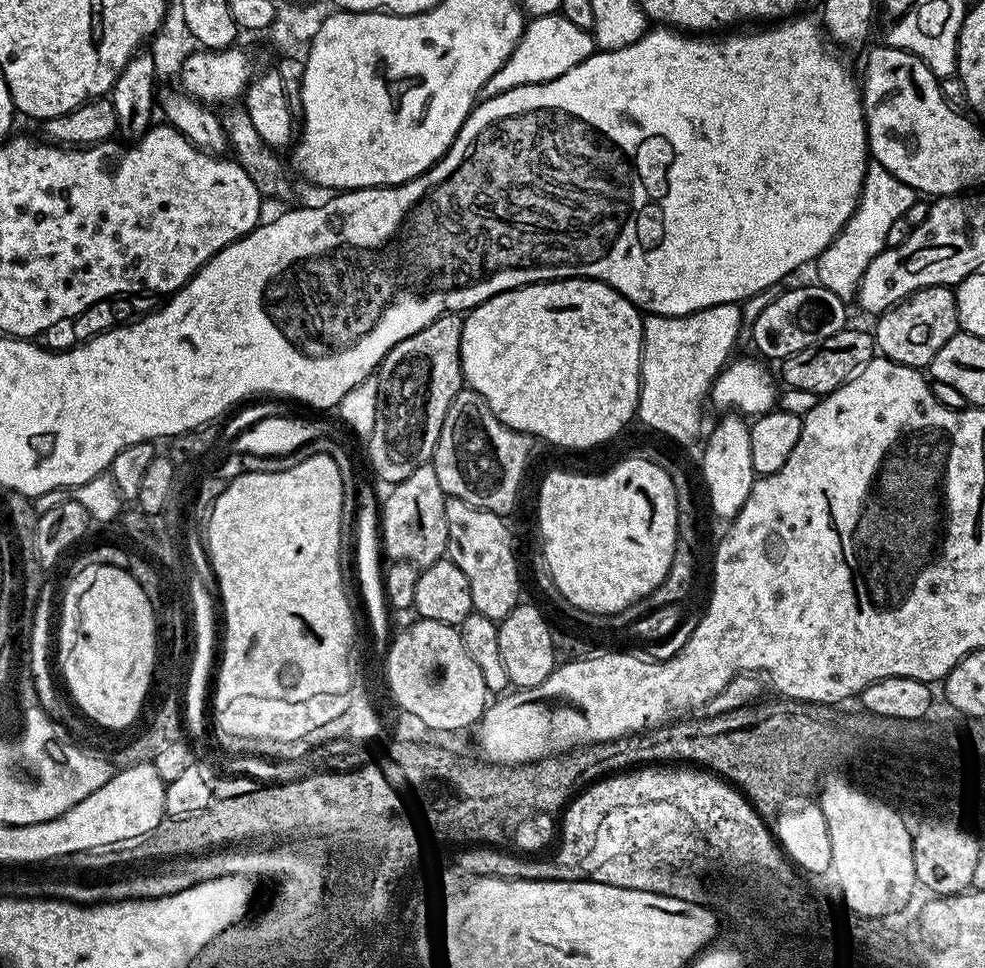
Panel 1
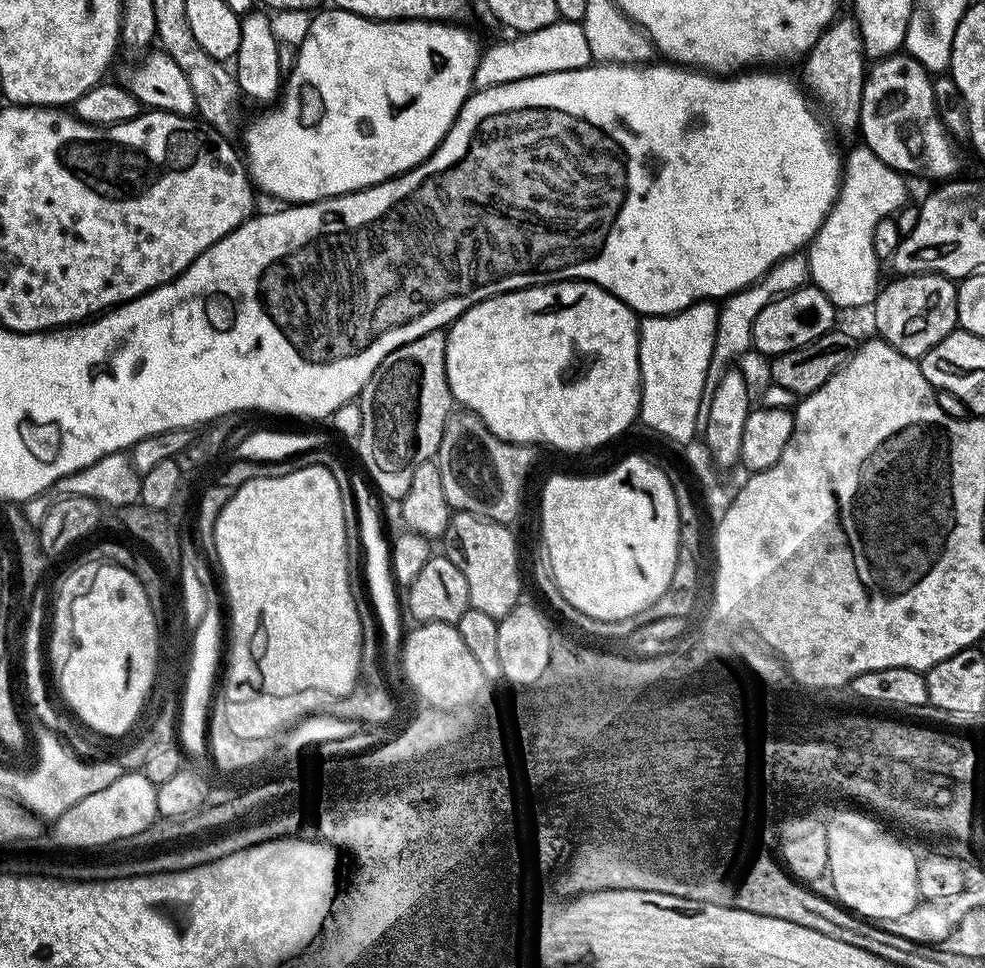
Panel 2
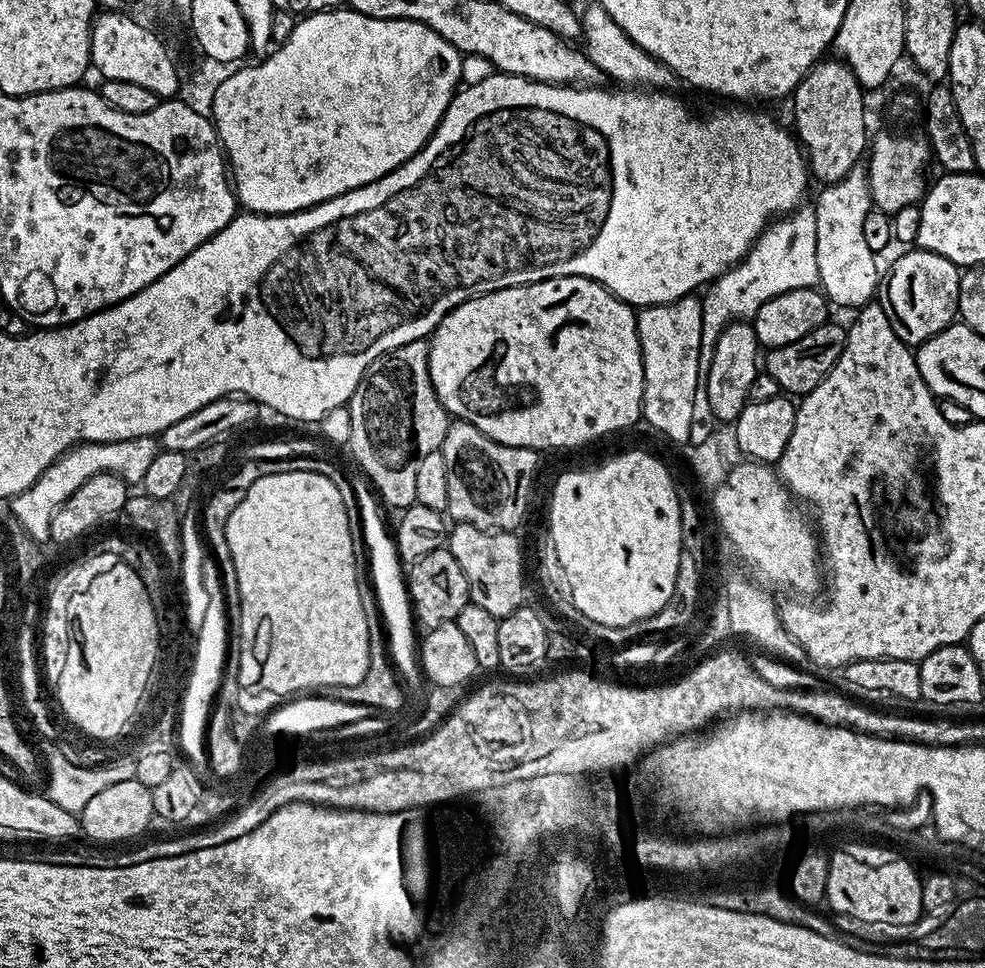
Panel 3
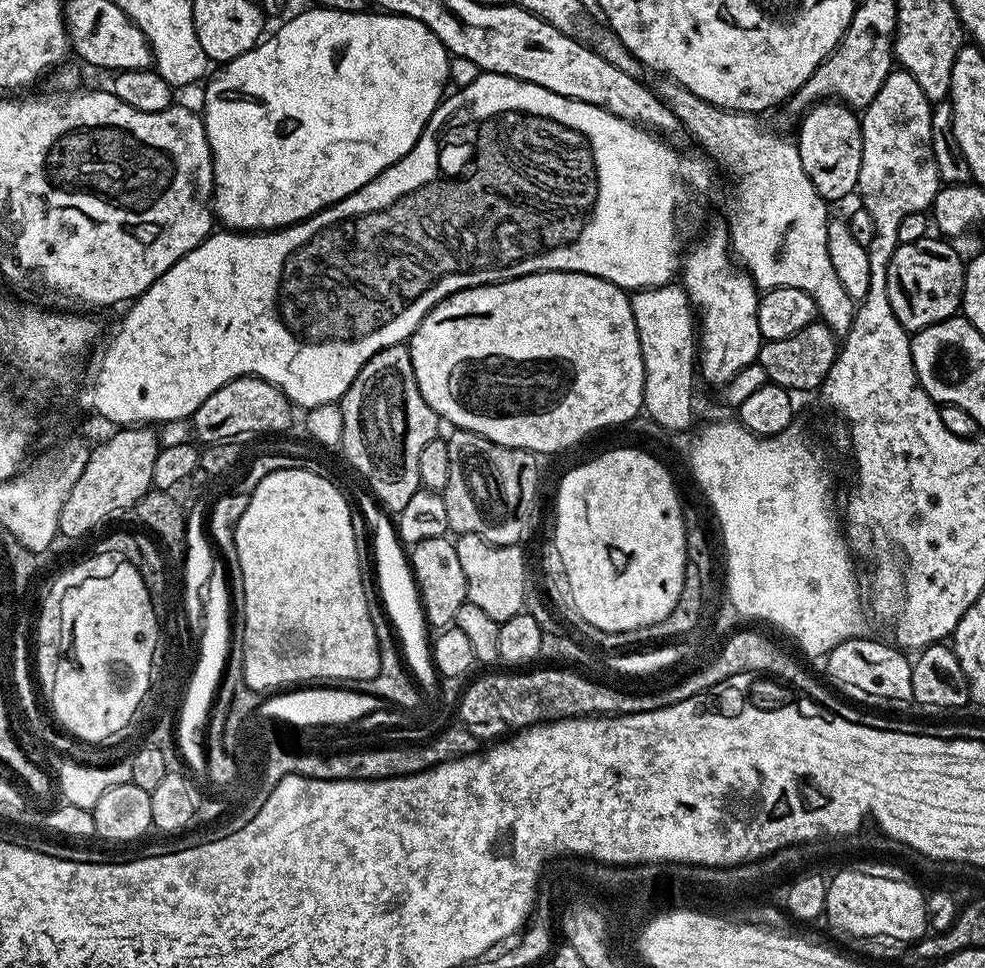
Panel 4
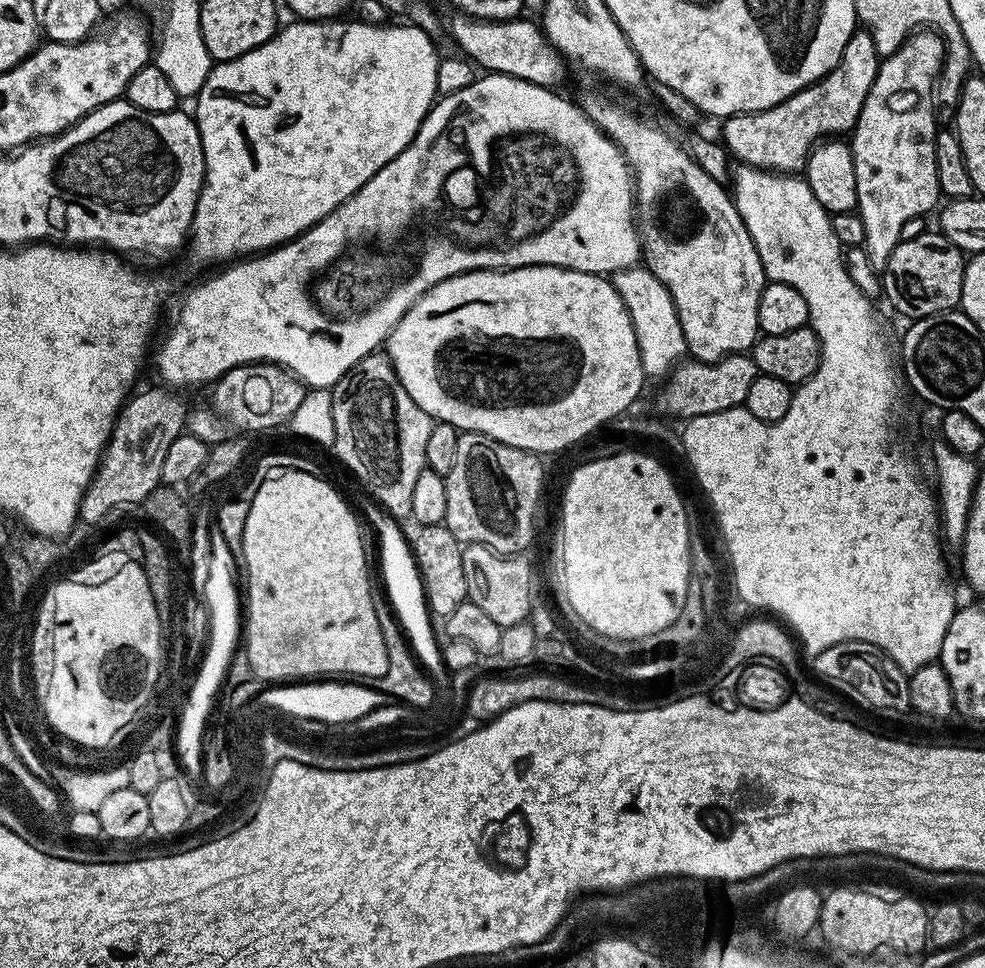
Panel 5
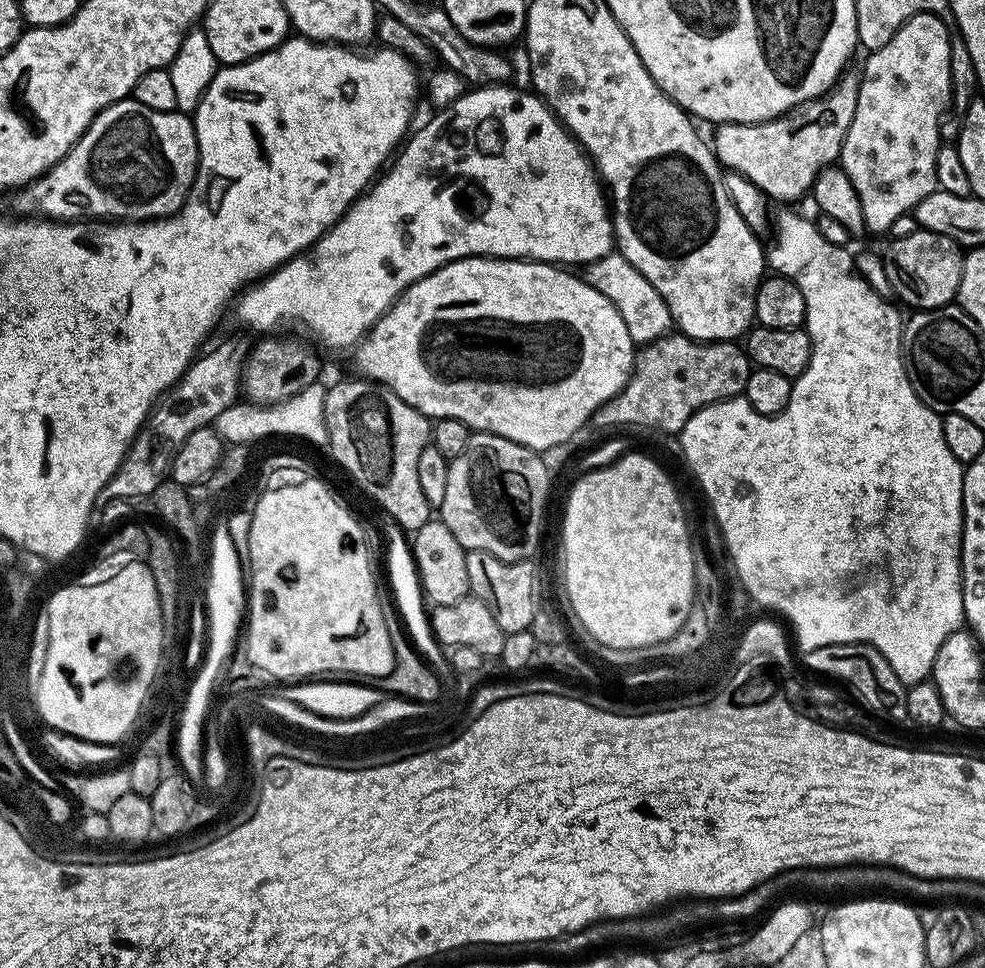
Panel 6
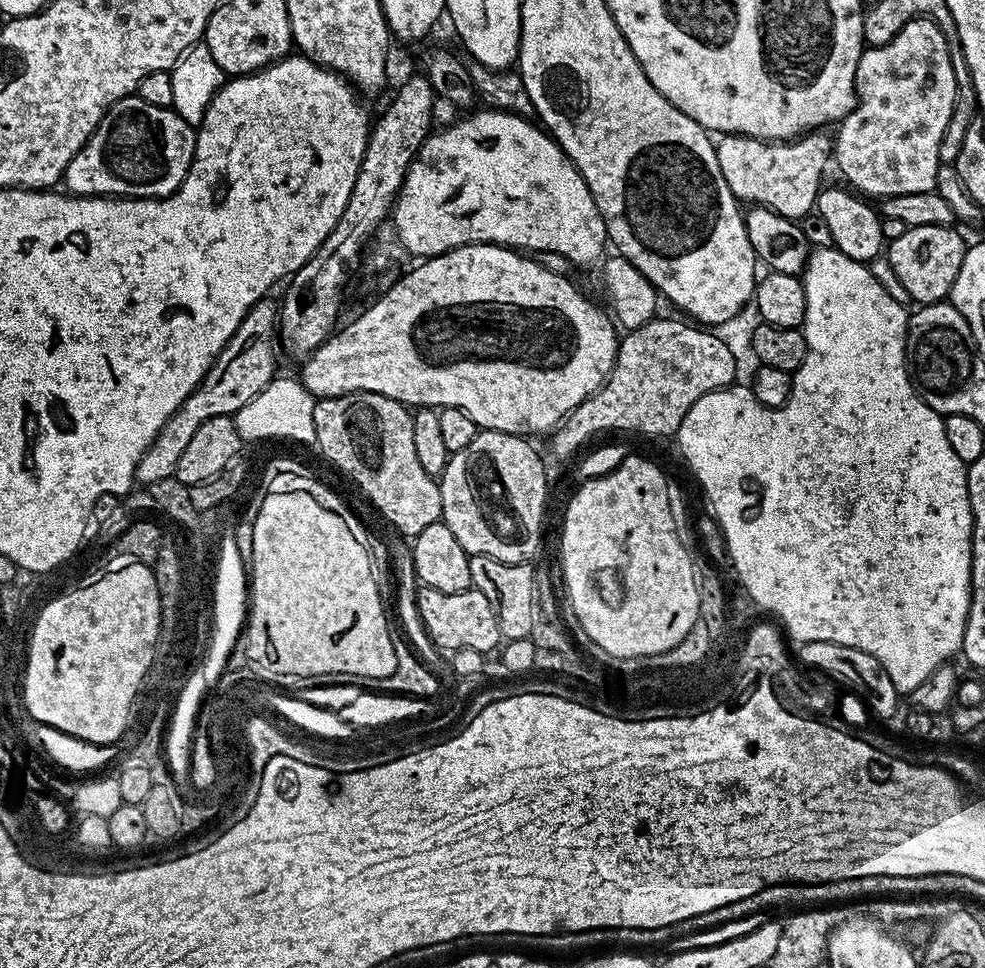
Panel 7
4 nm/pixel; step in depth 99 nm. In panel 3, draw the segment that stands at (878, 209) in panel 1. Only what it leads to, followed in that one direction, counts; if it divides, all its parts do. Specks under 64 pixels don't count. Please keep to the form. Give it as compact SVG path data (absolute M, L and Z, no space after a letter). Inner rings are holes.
M858 166L833 184L825 184L819 189L820 197L814 203L816 225L818 226L818 246L816 247L816 279L825 297L840 308L859 310L873 299L876 283L881 283L882 272L876 269L877 253L866 246L862 235L862 225L866 214L874 207L868 169Z

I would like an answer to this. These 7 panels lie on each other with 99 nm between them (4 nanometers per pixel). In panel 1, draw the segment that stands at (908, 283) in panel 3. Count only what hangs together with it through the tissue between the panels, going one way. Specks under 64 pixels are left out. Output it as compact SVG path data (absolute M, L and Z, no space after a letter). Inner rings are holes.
M948 286L918 290L906 297L901 304L879 313L877 320L880 321L874 327L874 335L879 355L921 370L931 365L934 354L938 354L938 350L942 350L942 346L946 346L946 342L950 342L950 338L960 328L956 294Z

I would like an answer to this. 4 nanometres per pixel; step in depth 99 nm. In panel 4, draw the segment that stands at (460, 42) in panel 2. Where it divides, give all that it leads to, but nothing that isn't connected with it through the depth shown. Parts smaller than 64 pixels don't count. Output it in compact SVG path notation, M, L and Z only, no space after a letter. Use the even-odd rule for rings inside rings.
M313 6L309 12L289 15L280 25L276 36L261 39L255 48L246 54L227 61L224 68L212 81L209 79L205 90L205 106L202 113L204 129L208 135L208 145L212 151L214 166L214 186L212 206L214 216L225 229L238 232L266 232L286 228L289 224L299 224L315 212L328 208L331 204L345 200L362 186L366 186L382 170L397 164L418 142L426 122L446 95L444 84L449 83L448 62L450 53L443 42L422 22L409 16L381 14L376 10L362 12L339 12Z

